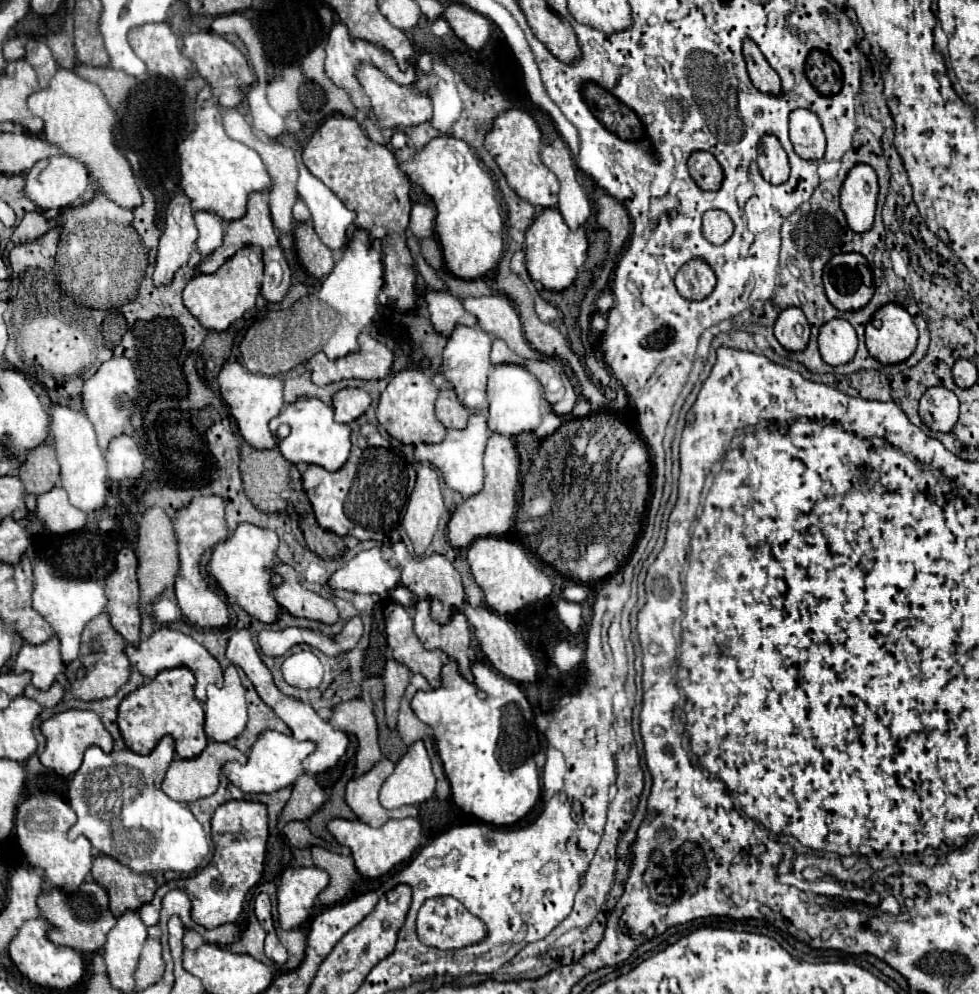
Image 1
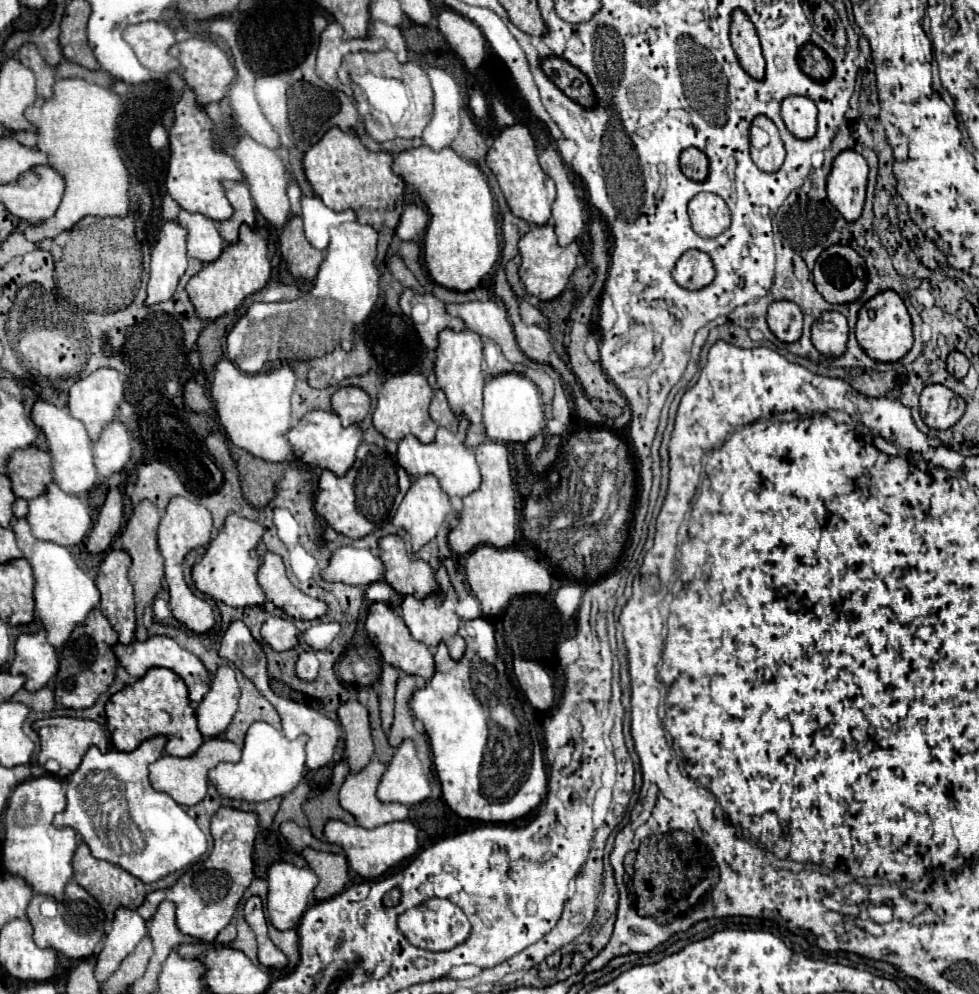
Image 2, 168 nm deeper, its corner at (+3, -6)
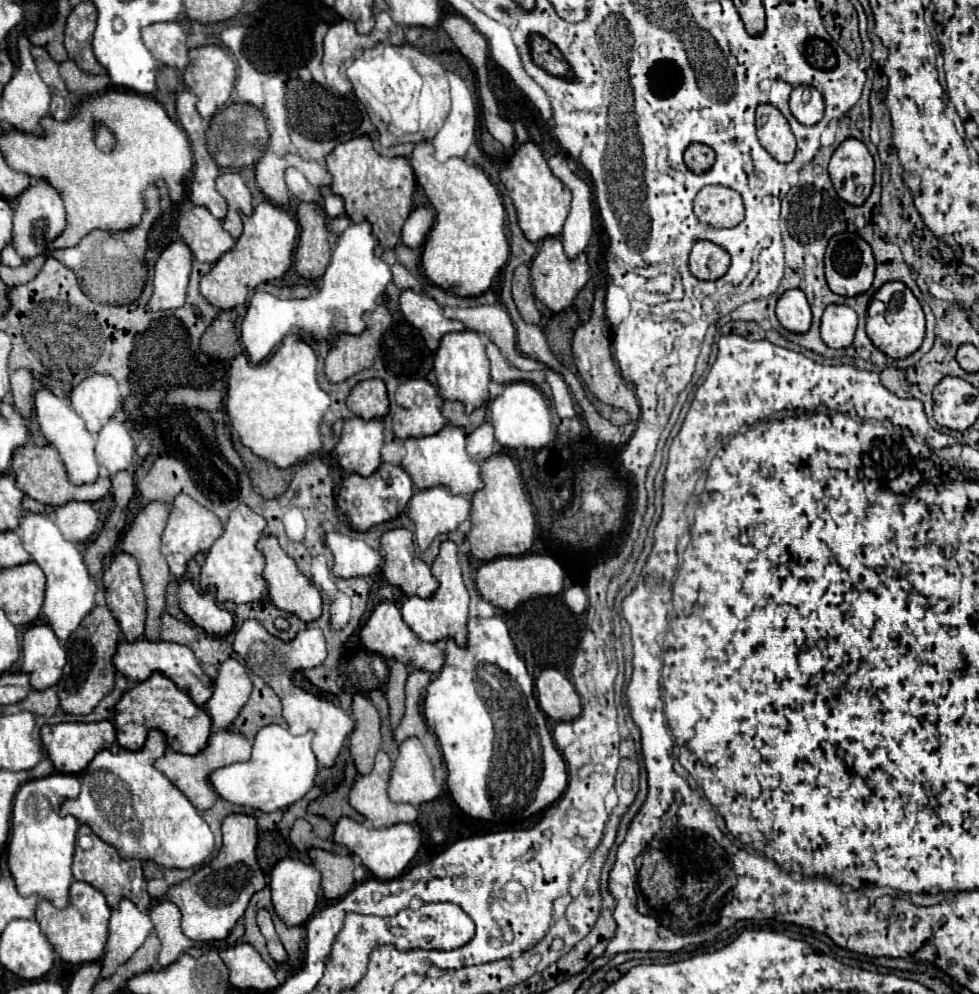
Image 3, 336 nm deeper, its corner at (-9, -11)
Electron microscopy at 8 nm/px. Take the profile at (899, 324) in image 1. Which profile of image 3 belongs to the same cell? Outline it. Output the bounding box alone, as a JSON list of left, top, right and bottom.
[866,281,924,359]

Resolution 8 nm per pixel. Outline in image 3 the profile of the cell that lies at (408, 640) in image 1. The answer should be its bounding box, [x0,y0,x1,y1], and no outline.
[360,601,444,673]

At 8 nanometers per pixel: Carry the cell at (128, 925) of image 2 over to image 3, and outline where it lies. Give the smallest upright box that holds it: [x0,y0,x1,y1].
[102,899,154,977]

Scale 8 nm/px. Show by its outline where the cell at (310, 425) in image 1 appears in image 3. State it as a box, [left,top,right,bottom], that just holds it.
[332,417,384,475]

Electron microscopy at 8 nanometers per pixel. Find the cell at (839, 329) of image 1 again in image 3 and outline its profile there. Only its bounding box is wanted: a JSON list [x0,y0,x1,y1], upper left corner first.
[820,303,858,349]

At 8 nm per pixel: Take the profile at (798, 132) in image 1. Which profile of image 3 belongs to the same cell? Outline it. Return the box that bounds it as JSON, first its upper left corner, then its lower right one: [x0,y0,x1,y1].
[790,85,824,125]

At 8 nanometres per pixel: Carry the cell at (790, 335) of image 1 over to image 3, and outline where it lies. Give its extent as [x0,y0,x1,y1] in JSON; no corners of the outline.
[776,289,812,333]

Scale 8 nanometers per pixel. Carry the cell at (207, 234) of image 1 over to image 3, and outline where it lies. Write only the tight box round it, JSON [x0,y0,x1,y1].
[178,207,234,263]

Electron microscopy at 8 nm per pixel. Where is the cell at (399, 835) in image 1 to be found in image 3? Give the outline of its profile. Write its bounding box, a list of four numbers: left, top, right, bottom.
[334,817,420,881]

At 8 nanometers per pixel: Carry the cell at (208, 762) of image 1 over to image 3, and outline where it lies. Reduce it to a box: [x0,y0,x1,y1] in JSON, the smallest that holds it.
[156,729,250,811]

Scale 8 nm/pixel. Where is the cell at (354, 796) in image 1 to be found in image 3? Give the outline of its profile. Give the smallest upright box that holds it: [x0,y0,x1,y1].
[350,751,418,827]

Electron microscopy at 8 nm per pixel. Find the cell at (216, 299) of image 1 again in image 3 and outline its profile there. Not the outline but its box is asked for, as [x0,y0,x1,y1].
[200,201,298,309]

